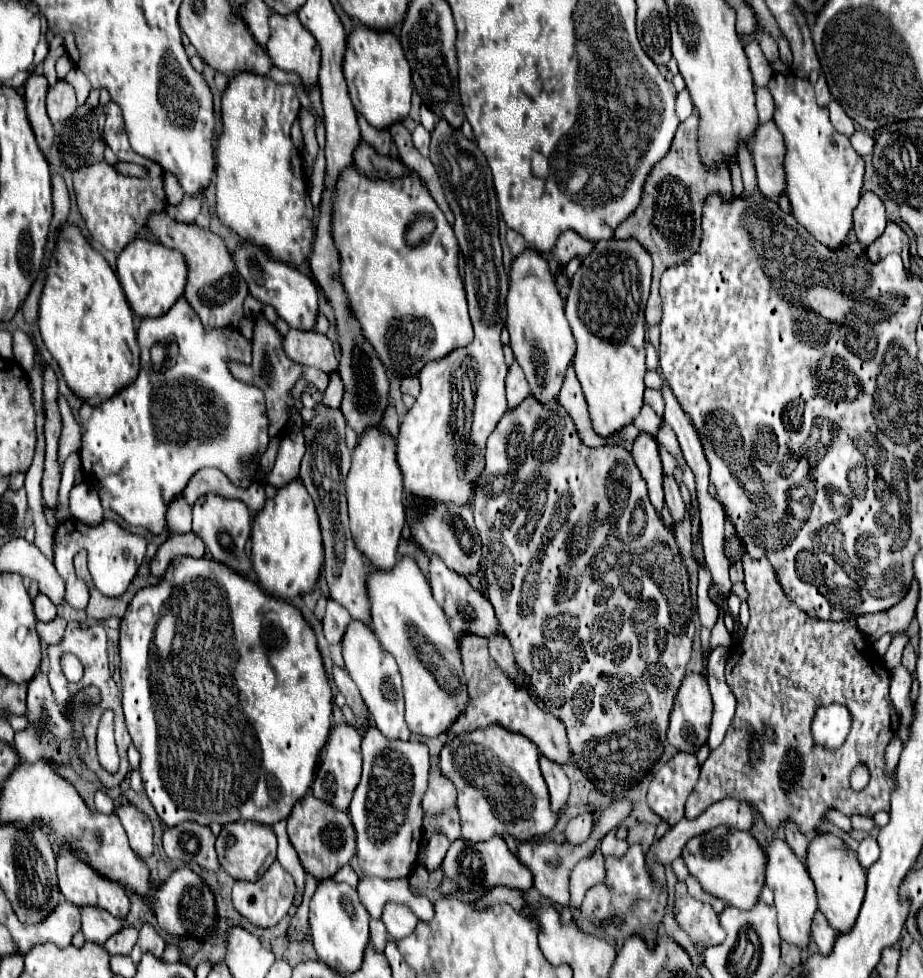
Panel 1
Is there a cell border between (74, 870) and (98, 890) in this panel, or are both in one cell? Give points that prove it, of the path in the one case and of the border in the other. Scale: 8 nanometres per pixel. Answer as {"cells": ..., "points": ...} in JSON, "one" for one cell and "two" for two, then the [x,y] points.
{"cells":"one","points":[[100,889]]}

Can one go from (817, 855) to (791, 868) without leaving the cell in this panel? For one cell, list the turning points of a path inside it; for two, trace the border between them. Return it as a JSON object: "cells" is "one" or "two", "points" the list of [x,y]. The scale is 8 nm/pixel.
{"cells":"two","points":[[805,863],[808,873],[810,874],[810,877],[812,878],[812,881],[814,882],[816,888],[819,910]]}

